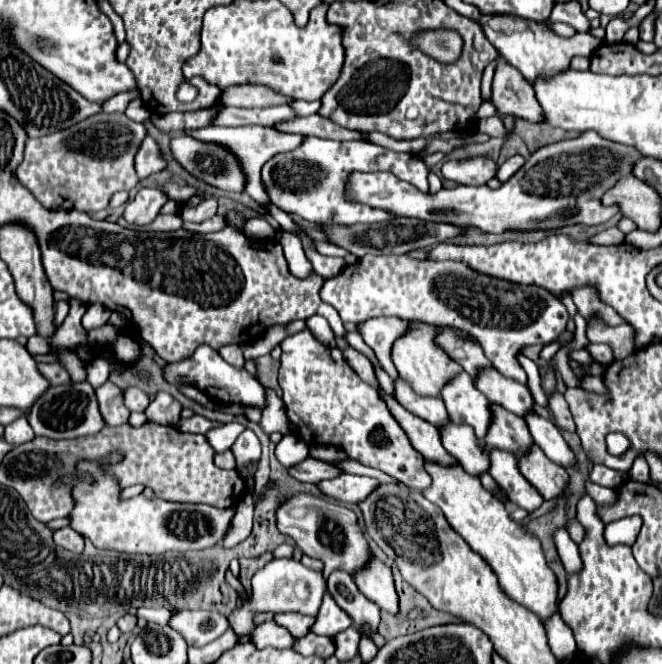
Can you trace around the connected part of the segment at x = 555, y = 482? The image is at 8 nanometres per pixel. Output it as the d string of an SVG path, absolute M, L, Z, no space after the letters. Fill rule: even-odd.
M533 445L527 455L521 455L517 459L519 471L543 495L543 499L559 496L569 485L569 473L561 465L555 465L551 459L547 459L539 447Z

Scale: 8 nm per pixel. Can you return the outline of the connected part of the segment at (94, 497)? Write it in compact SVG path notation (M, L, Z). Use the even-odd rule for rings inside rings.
M99 473L93 485L75 485L75 507L71 511L71 527L87 537L97 549L111 549L119 553L165 553L207 549L217 545L227 531L235 509L219 509L213 505L169 503L161 499L145 499L143 495L129 501L119 499L119 485L111 475Z

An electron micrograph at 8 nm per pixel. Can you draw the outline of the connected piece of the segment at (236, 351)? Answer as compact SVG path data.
M225 345L219 350L219 353L232 366L244 368L245 358L239 345Z

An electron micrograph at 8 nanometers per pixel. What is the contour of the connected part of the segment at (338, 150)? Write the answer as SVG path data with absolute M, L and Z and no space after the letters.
M305 137L301 147L293 149L289 153L279 153L273 159L269 159L263 165L261 179L263 179L263 185L265 185L273 205L277 205L279 209L283 209L287 213L297 213L305 221L311 221L311 223L355 225L355 223L379 223L379 221L391 219L393 215L389 215L385 211L371 209L367 205L357 205L357 203L351 203L343 197L343 185L345 185L351 171L389 171L395 177L415 185L417 189L421 189L424 193L429 192L428 177L430 170L427 169L423 158L415 155L415 153L395 153L395 151L389 151L381 145L371 143L371 141L363 141L363 139L361 141L327 141L327 139L317 139L317 137Z

